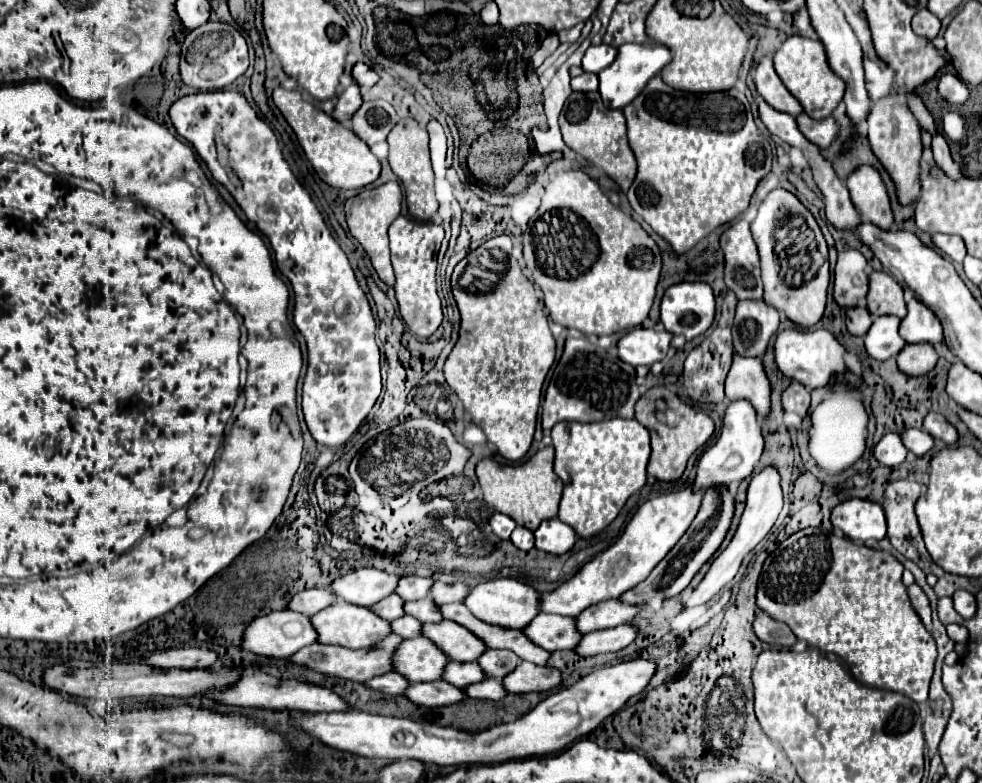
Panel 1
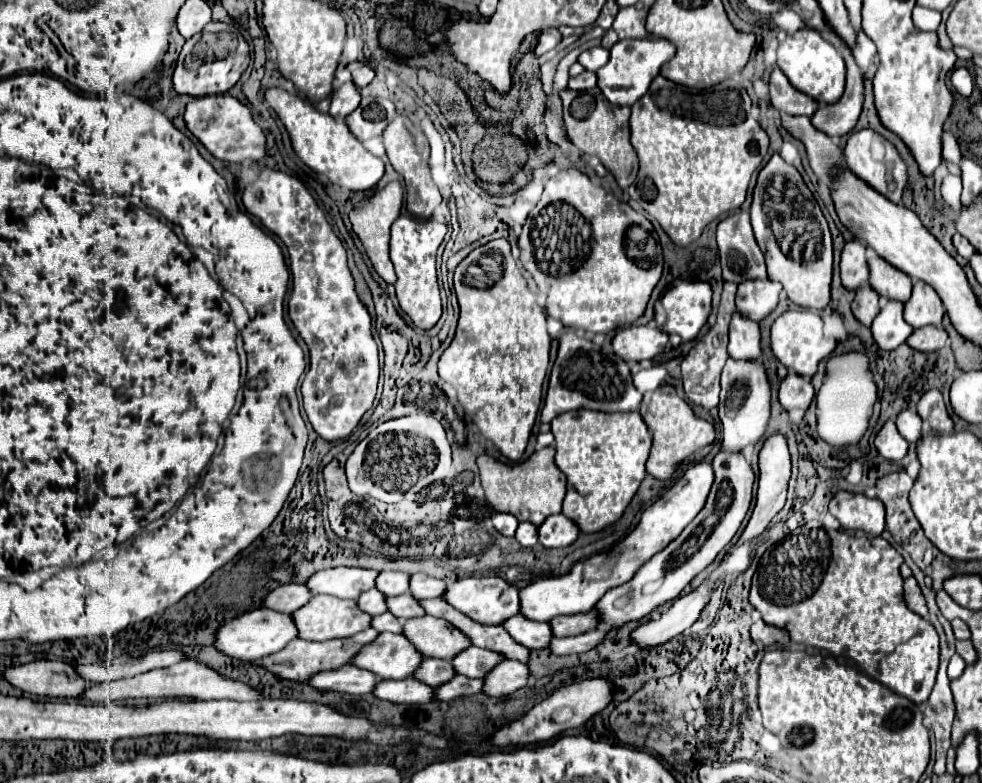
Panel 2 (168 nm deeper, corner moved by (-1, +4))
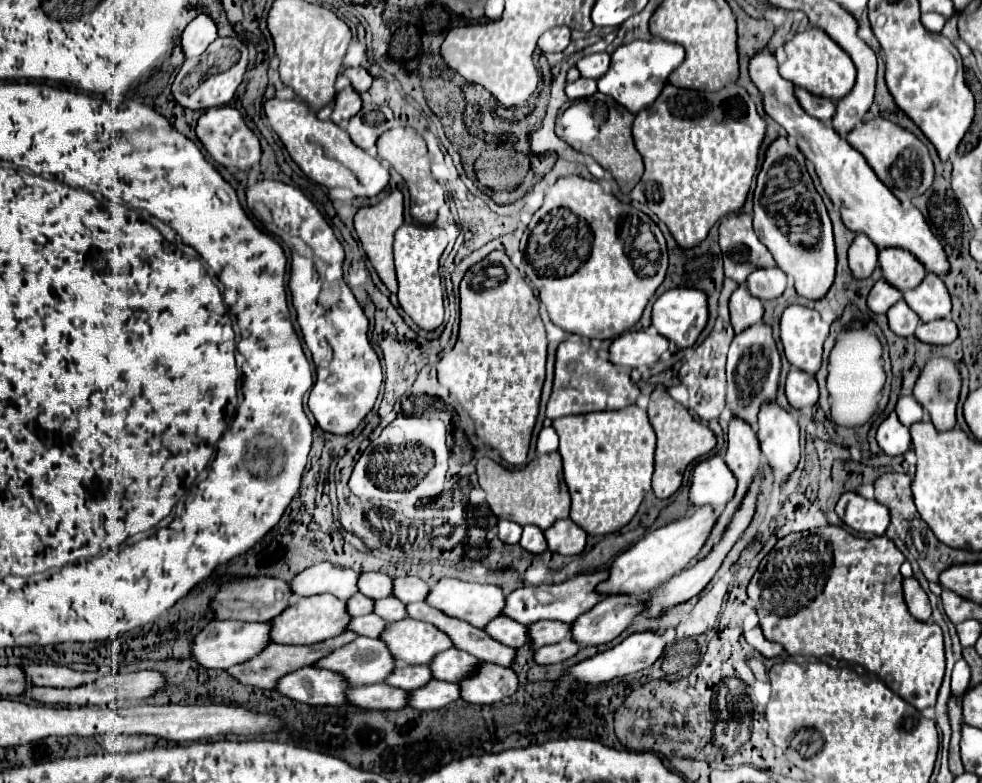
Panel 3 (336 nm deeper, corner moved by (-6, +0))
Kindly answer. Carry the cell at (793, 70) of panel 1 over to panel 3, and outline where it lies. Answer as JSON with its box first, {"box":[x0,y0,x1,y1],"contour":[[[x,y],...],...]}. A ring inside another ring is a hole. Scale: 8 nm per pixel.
{"box":[780,28,856,102],"contour":[[[808,28],[796,34],[790,42],[786,42],[784,52],[786,52],[786,60],[780,64],[780,74],[782,78],[794,82],[794,86],[804,88],[816,96],[830,98],[834,102],[838,102],[852,90],[856,68],[850,56],[836,42],[832,42],[826,32],[818,28]]]}

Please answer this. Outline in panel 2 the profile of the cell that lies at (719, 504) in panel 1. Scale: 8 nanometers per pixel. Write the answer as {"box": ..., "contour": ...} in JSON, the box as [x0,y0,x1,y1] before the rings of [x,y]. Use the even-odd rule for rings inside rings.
{"box":[597,452,755,628],"contour":[[[719,452],[711,464],[715,472],[715,482],[711,486],[711,492],[707,496],[703,510],[697,514],[697,518],[689,526],[685,526],[685,530],[667,548],[663,548],[649,562],[645,562],[645,566],[637,570],[631,582],[625,582],[609,590],[609,594],[605,594],[601,602],[597,602],[601,622],[609,622],[617,628],[617,626],[623,626],[625,622],[639,620],[651,614],[655,608],[659,608],[665,602],[675,600],[681,594],[681,590],[703,568],[707,568],[717,558],[717,554],[731,542],[731,538],[737,534],[751,504],[751,488],[753,488],[755,474],[751,466],[745,462],[743,454]],[[623,596],[629,596],[629,602],[621,606],[619,598]]]}

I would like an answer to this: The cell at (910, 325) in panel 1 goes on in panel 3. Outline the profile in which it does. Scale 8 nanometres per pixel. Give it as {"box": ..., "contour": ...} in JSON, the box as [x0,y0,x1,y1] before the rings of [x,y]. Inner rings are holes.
{"box":[904,274,950,322],"contour":[[[926,274],[926,278],[916,288],[904,292],[904,300],[920,316],[922,322],[950,316],[950,294],[938,274]]]}

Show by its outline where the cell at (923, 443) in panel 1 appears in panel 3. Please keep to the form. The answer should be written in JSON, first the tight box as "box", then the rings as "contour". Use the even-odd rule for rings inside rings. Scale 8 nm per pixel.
{"box":[896,396,922,426],"contour":[[[900,396],[896,402],[896,414],[904,426],[912,426],[922,420],[922,406],[914,400],[914,396]]]}

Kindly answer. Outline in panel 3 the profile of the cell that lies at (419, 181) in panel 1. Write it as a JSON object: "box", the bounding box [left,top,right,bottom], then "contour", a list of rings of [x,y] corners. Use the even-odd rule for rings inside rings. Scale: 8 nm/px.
{"box":[378,126,444,224],"contour":[[[398,126],[384,132],[378,142],[378,156],[388,160],[390,166],[404,178],[410,192],[410,216],[420,224],[434,224],[438,208],[444,204],[444,188],[434,180],[430,172],[430,158],[424,138],[410,126]]]}

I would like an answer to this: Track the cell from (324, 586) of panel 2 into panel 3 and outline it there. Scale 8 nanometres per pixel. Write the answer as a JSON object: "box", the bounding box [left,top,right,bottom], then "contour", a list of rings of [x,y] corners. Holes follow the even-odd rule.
{"box":[290,562,358,600],"contour":[[[320,562],[296,574],[290,582],[290,590],[296,596],[314,596],[328,592],[340,600],[348,600],[358,592],[356,582],[358,574],[354,570],[334,566],[330,562]]]}

